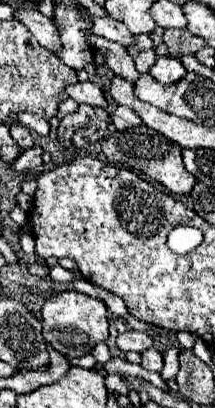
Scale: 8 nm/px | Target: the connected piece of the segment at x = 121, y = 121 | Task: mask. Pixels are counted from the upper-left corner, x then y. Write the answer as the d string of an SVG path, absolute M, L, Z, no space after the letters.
M117 106L113 116L111 116L111 120L113 120L113 126L117 130L127 130L131 126L139 126L141 124L139 116L131 108L125 108L125 106Z

